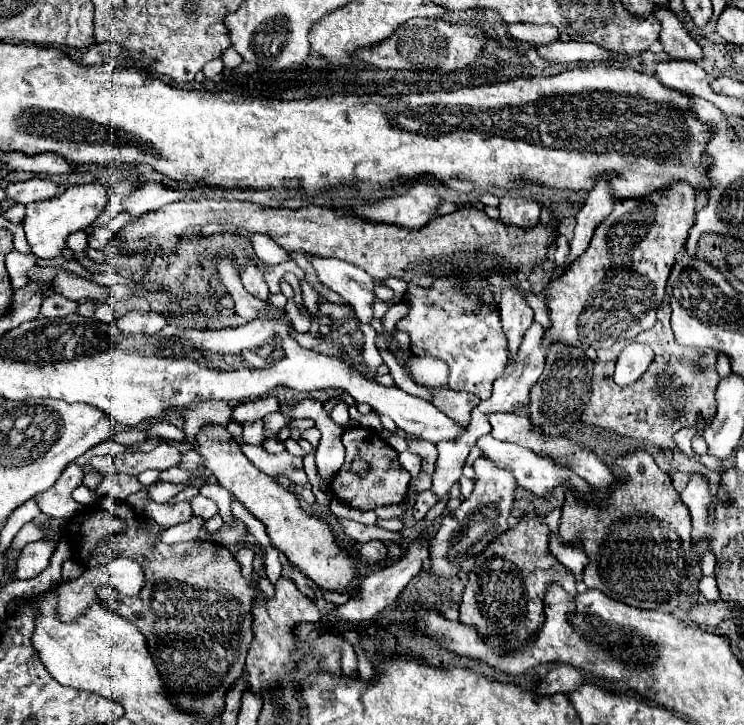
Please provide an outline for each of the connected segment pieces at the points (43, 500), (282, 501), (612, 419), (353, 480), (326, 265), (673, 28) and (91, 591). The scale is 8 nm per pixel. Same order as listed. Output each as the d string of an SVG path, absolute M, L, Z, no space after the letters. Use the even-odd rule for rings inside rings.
M76 462L66 466L54 486L34 498L41 512L56 519L70 519L82 510L82 504L72 498L72 490L82 484L82 478L82 468Z
M206 424L196 434L196 448L198 454L204 460L206 470L216 478L220 486L232 492L260 522L266 524L268 536L272 544L286 554L286 558L314 584L318 584L324 590L336 590L336 592L352 592L352 578L356 570L356 562L352 556L342 552L338 546L336 536L332 534L330 526L318 518L312 518L304 514L304 510L298 504L296 494L280 486L274 478L260 472L240 450L238 442L232 440L232 434L224 426ZM210 428L210 432L206 432Z
M662 304L658 308L658 322L654 328L638 334L633 340L652 346L654 360L632 386L620 388L614 384L614 362L623 350L623 341L618 340L608 349L597 351L592 376L592 396L582 414L582 420L592 426L600 426L622 436L640 438L656 444L662 450L678 450L672 436L688 426L696 426L696 436L704 438L704 430L714 420L714 386L718 384L716 372L716 352L706 350L704 354L694 348L684 348L674 342L670 328L670 306Z
M354 426L354 428L344 430L342 444L348 454L348 464L344 464L328 484L328 490L330 490L330 494L334 494L336 500L340 500L342 504L348 504L356 510L362 510L362 512L404 502L404 498L408 494L408 486L410 486L410 474L400 466L398 452L388 442L384 442L376 432L372 432L368 428ZM354 458L366 458L366 462L370 462L368 478L358 478L352 474L350 462Z
M308 256L308 260L316 268L320 282L348 300L360 322L370 322L376 330L380 330L380 320L372 316L374 278L370 274L336 258Z
M658 6L654 16L662 24L660 30L660 42L664 50L674 58L674 60L694 60L698 62L702 58L702 48L698 42L688 34L684 24L676 18L674 12L670 12L668 6Z
M94 568L94 570L86 570L76 580L62 582L56 588L60 596L60 602L58 602L60 618L66 618L66 622L70 622L78 614L82 614L90 602L98 600L96 590L100 584L106 584L106 580L108 576L102 576L102 568Z

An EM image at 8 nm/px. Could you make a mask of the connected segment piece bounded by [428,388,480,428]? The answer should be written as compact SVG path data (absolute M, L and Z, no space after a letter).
M428 388L432 392L432 404L444 412L448 418L452 418L458 426L466 428L470 420L470 412L474 406L478 406L480 398L466 392L454 392L450 388Z

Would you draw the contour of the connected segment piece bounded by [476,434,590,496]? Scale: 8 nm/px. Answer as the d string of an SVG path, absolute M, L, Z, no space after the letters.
M488 434L488 436L482 436L476 444L482 448L482 454L488 456L488 458L492 458L494 462L498 462L498 466L510 468L510 470L514 472L514 478L516 478L518 486L522 486L522 488L534 492L536 496L544 496L546 492L550 492L552 488L556 488L556 486L562 484L562 482L566 482L572 490L578 490L578 492L588 492L588 490L590 490L590 486L588 486L580 476L576 476L572 470L566 470L564 466L556 466L556 464L552 464L550 460L540 458L538 454L534 454L534 452L528 450L528 448L516 446L516 444L512 444L512 442L496 440L496 438L492 438L490 434Z

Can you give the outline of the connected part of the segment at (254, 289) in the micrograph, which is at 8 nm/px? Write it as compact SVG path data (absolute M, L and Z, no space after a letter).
M254 264L246 266L246 268L242 270L240 278L242 278L242 284L244 284L244 288L246 288L246 290L248 290L248 292L250 292L254 298L268 300L268 296L270 296L270 290L268 290L268 286L266 286L266 282L264 282L264 278L262 278L262 272L258 270L258 266L254 266Z

